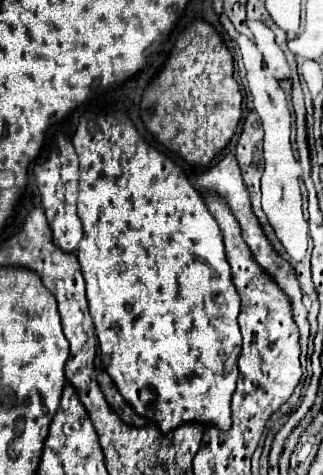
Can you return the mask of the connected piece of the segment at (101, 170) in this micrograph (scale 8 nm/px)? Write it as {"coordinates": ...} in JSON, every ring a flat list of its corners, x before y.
{"coordinates":[[107,114,107,116,83,116,79,122,79,128,73,136,73,146,79,156,79,218,83,222,83,240,79,242,77,250,77,260,81,264,81,272,85,278,85,288,87,288,87,302,89,302,89,314,93,318,95,330,97,330,97,340,101,348,101,358,107,374,113,378,117,390,129,402,129,406,147,422,157,424,161,434,173,432,177,426,185,422,197,422,201,426,217,426,219,430,229,430,231,426,231,396,235,392,237,384,237,364,233,364,231,370,225,370,227,360,235,354,237,348,241,348,241,332,237,324,239,316,239,294,231,282,231,266,225,256,225,244,221,230,211,216,211,212,205,206,205,200,201,194,191,186,191,182,185,178,183,170,169,160,167,156,149,146,139,132,135,130,133,122,125,114]]}

